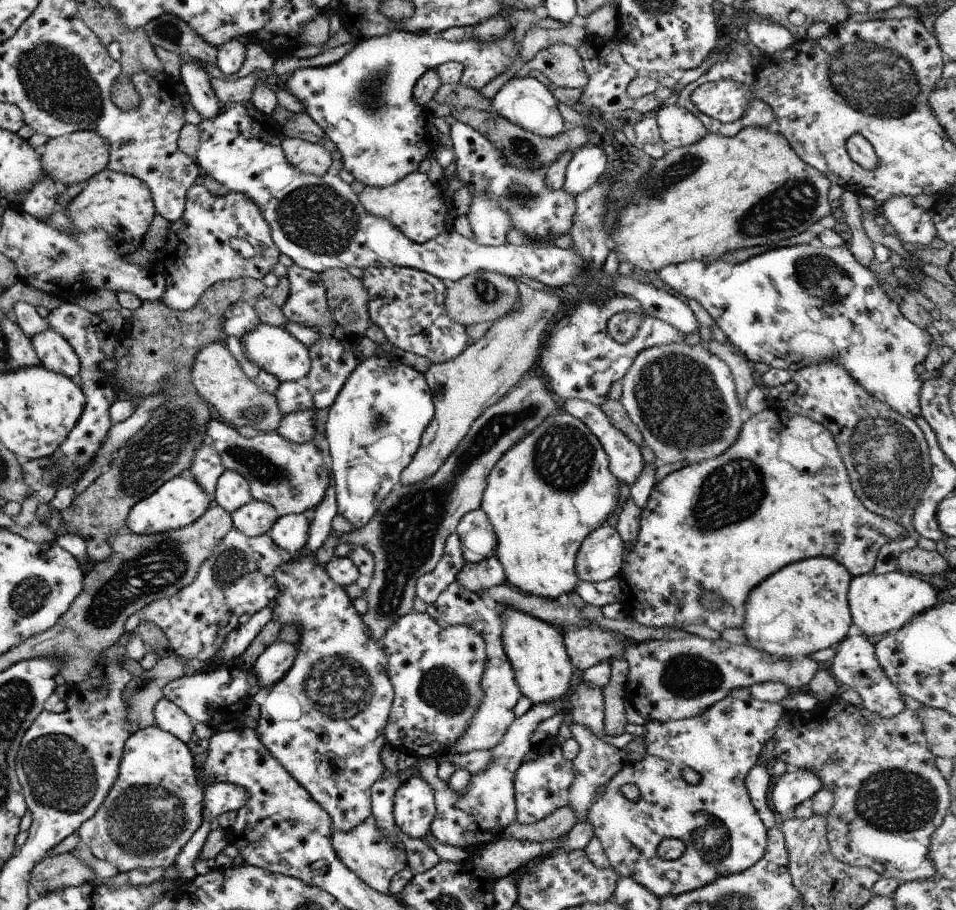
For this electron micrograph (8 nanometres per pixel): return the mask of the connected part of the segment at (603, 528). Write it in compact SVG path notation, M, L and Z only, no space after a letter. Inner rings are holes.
M604 523L590 532L576 554L579 581L596 583L619 575L624 562L624 540L616 528Z

